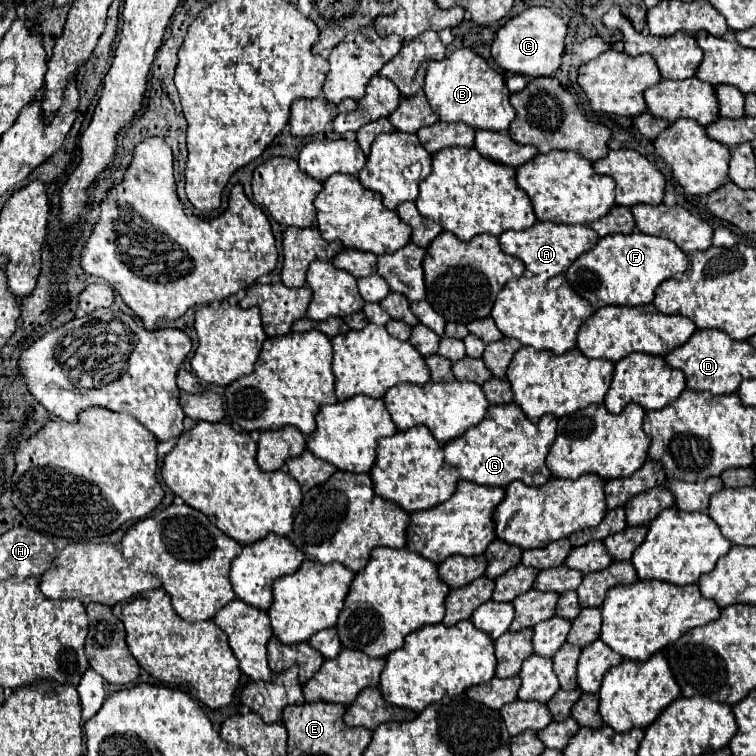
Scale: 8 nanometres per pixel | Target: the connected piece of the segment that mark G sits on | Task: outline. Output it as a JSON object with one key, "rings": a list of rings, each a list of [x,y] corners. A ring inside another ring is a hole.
{"rings":[[[512,402],[512,404],[490,406],[486,410],[486,416],[476,426],[470,426],[456,440],[446,442],[444,452],[446,452],[446,462],[452,468],[456,468],[456,472],[460,474],[462,480],[470,480],[480,486],[498,486],[498,488],[506,488],[510,482],[520,480],[526,486],[538,488],[538,486],[546,484],[550,478],[550,470],[546,468],[546,454],[548,454],[554,438],[556,438],[556,418],[554,416],[542,416],[538,424],[532,424],[524,416],[524,412]]]}

